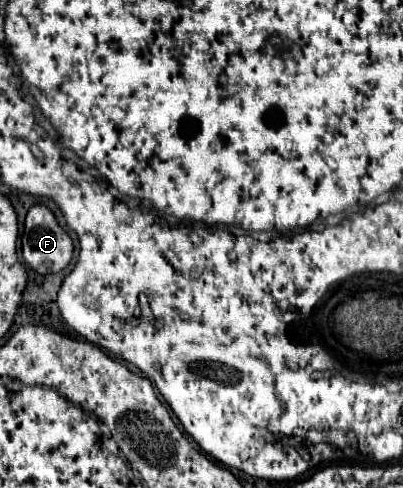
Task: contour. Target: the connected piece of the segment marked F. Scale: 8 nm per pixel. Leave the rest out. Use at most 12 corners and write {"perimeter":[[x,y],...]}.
{"perimeter":[[28,209],[24,263],[46,275],[62,271],[74,243],[54,213]]}

